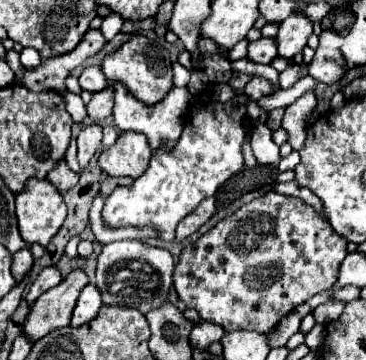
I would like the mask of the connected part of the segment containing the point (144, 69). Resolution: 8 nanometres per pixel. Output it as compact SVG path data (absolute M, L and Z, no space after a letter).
M132 34L128 42L124 42L116 52L108 54L102 60L100 68L106 76L106 82L122 82L122 86L126 86L144 104L156 104L172 88L170 64L172 64L172 58L170 58L166 48L150 44L150 40L146 36Z

